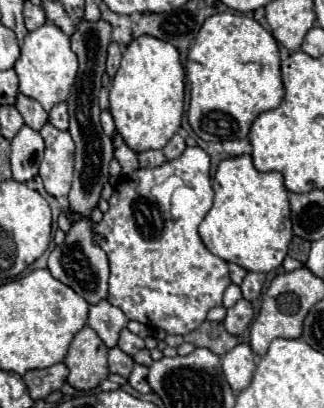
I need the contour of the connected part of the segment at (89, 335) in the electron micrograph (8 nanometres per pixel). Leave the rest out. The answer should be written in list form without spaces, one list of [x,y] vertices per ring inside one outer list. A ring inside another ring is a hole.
[[[85,325],[73,339],[65,365],[69,367],[67,383],[79,391],[95,389],[109,376],[107,347],[99,335]]]

